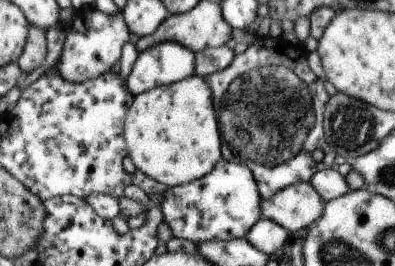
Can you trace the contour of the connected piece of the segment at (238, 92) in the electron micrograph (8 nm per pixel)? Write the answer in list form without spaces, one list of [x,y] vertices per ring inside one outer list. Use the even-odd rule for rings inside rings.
[[[255,36],[249,47],[234,56],[227,68],[203,76],[211,90],[213,114],[221,142],[220,158],[227,162],[245,163],[253,176],[259,197],[263,200],[271,198],[281,188],[307,183],[319,170],[331,169],[336,156],[323,141],[323,108],[329,100],[323,81],[316,78],[309,69],[305,48],[282,39],[281,36]],[[315,148],[323,152],[323,160],[319,163],[311,158],[311,152]]]

